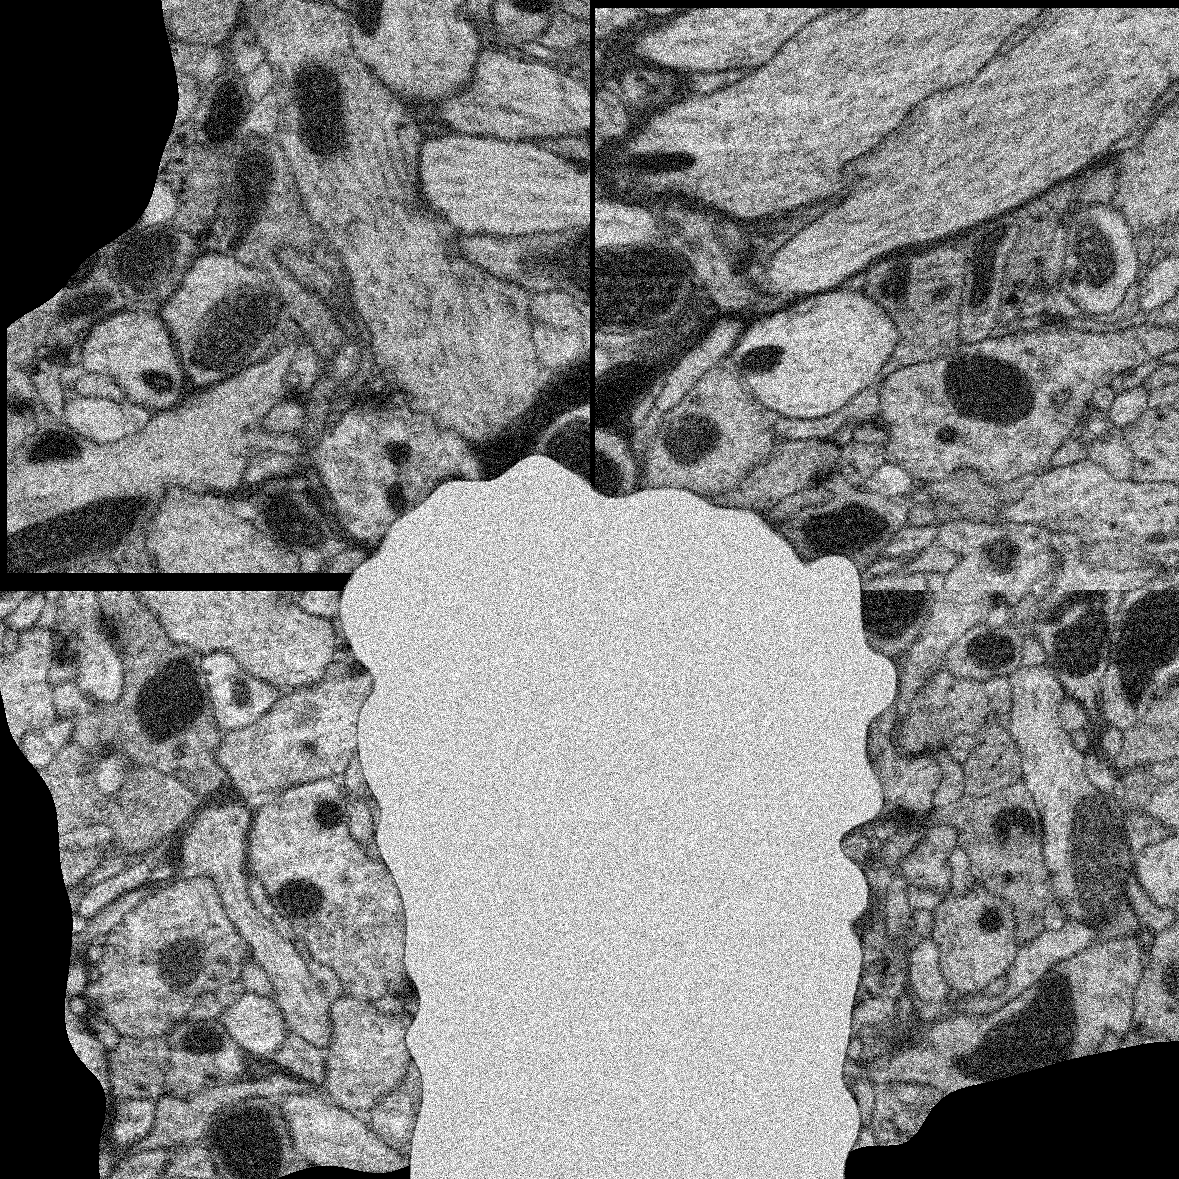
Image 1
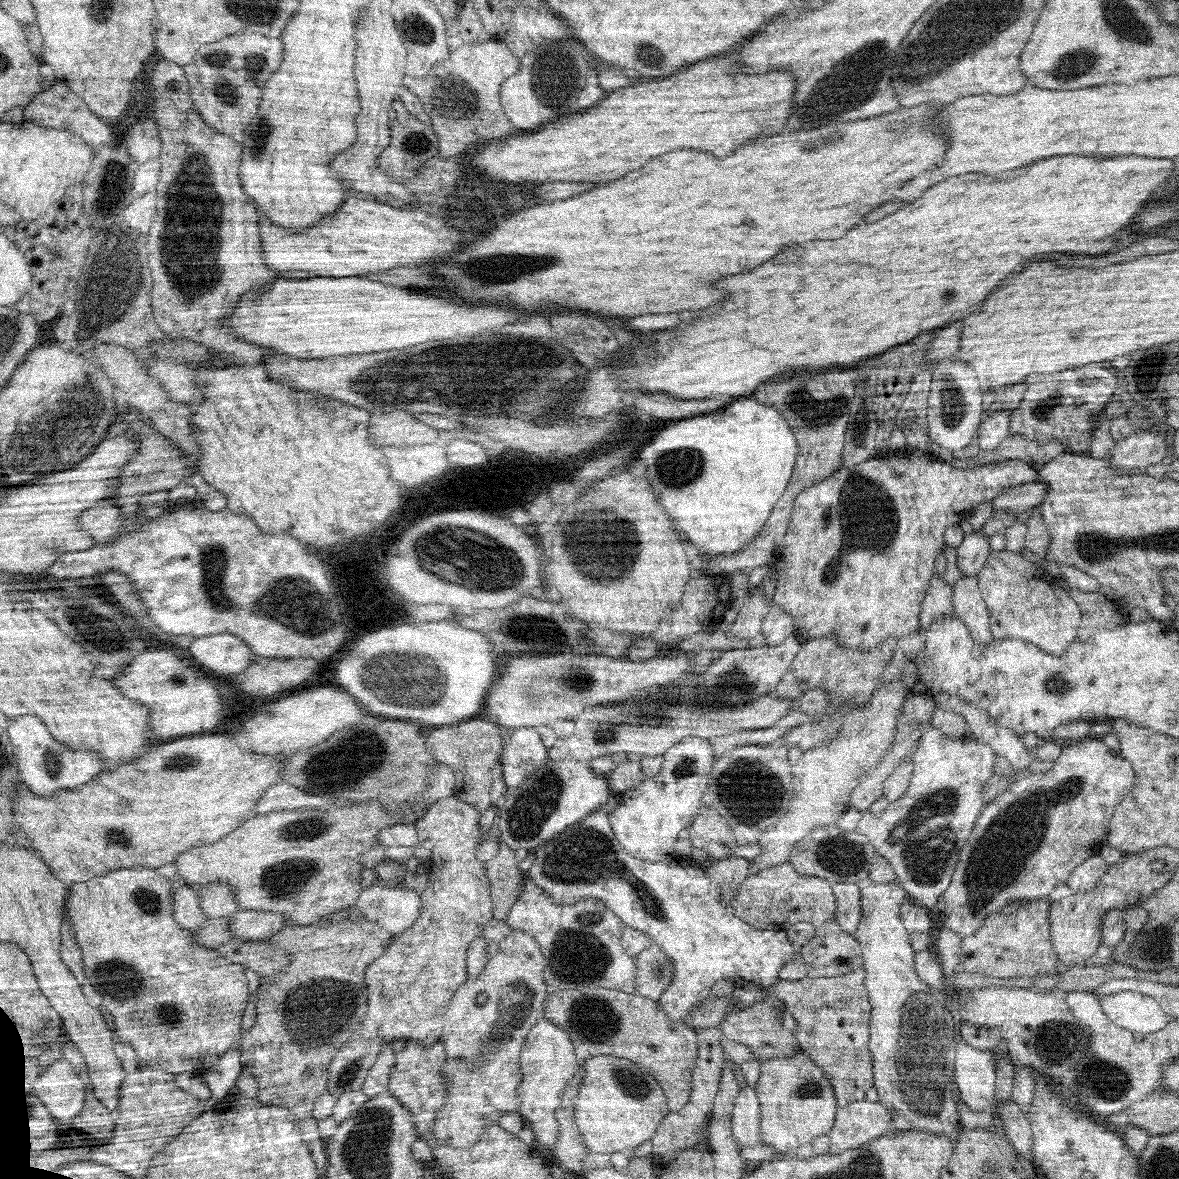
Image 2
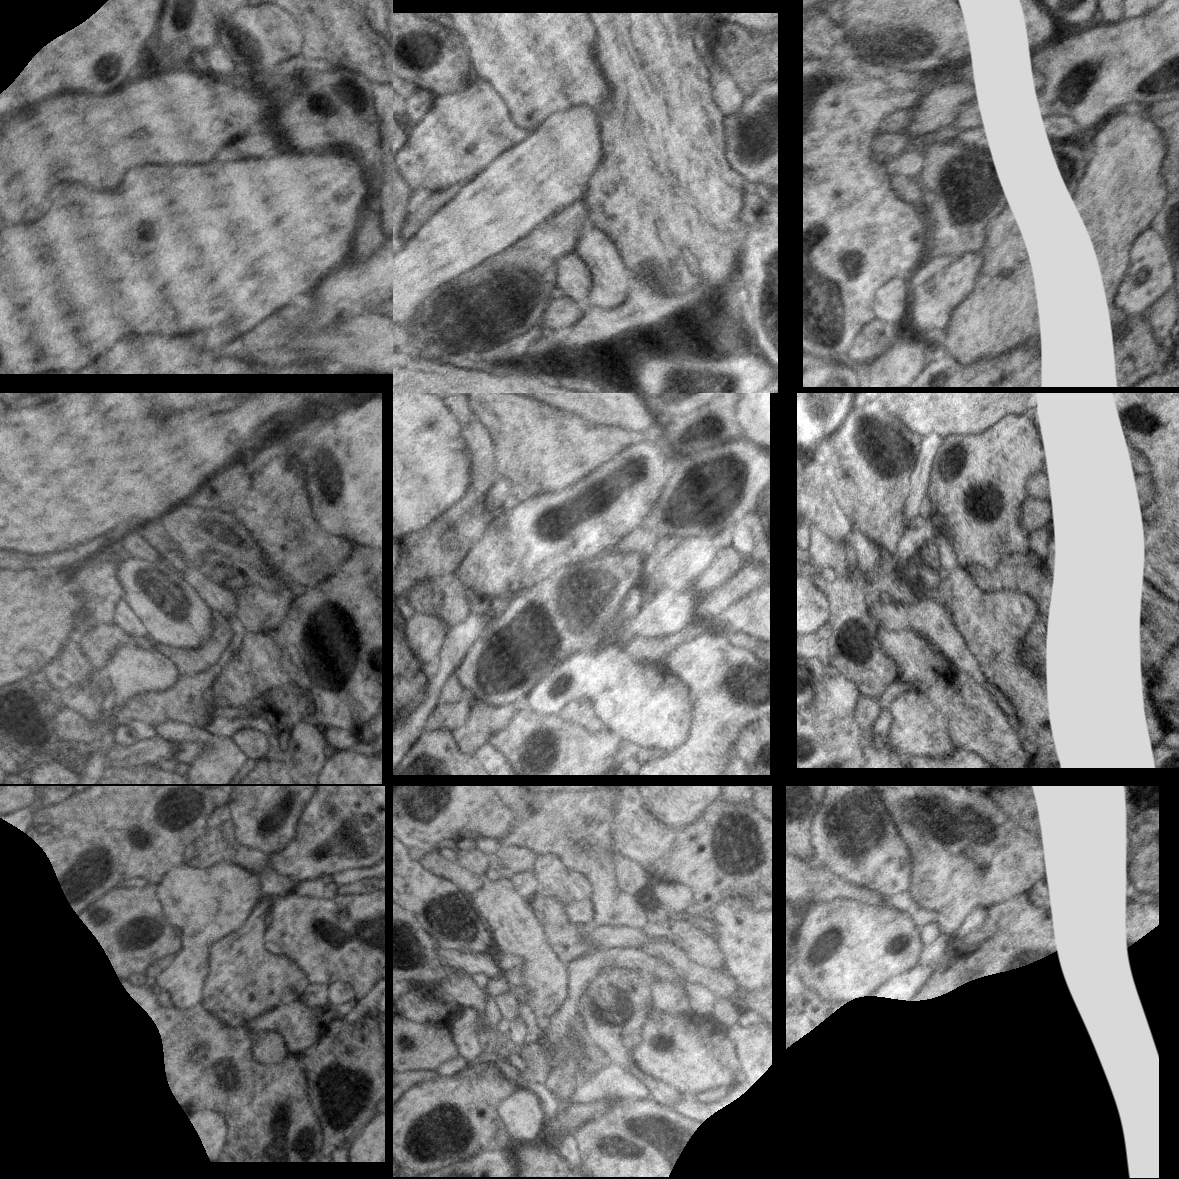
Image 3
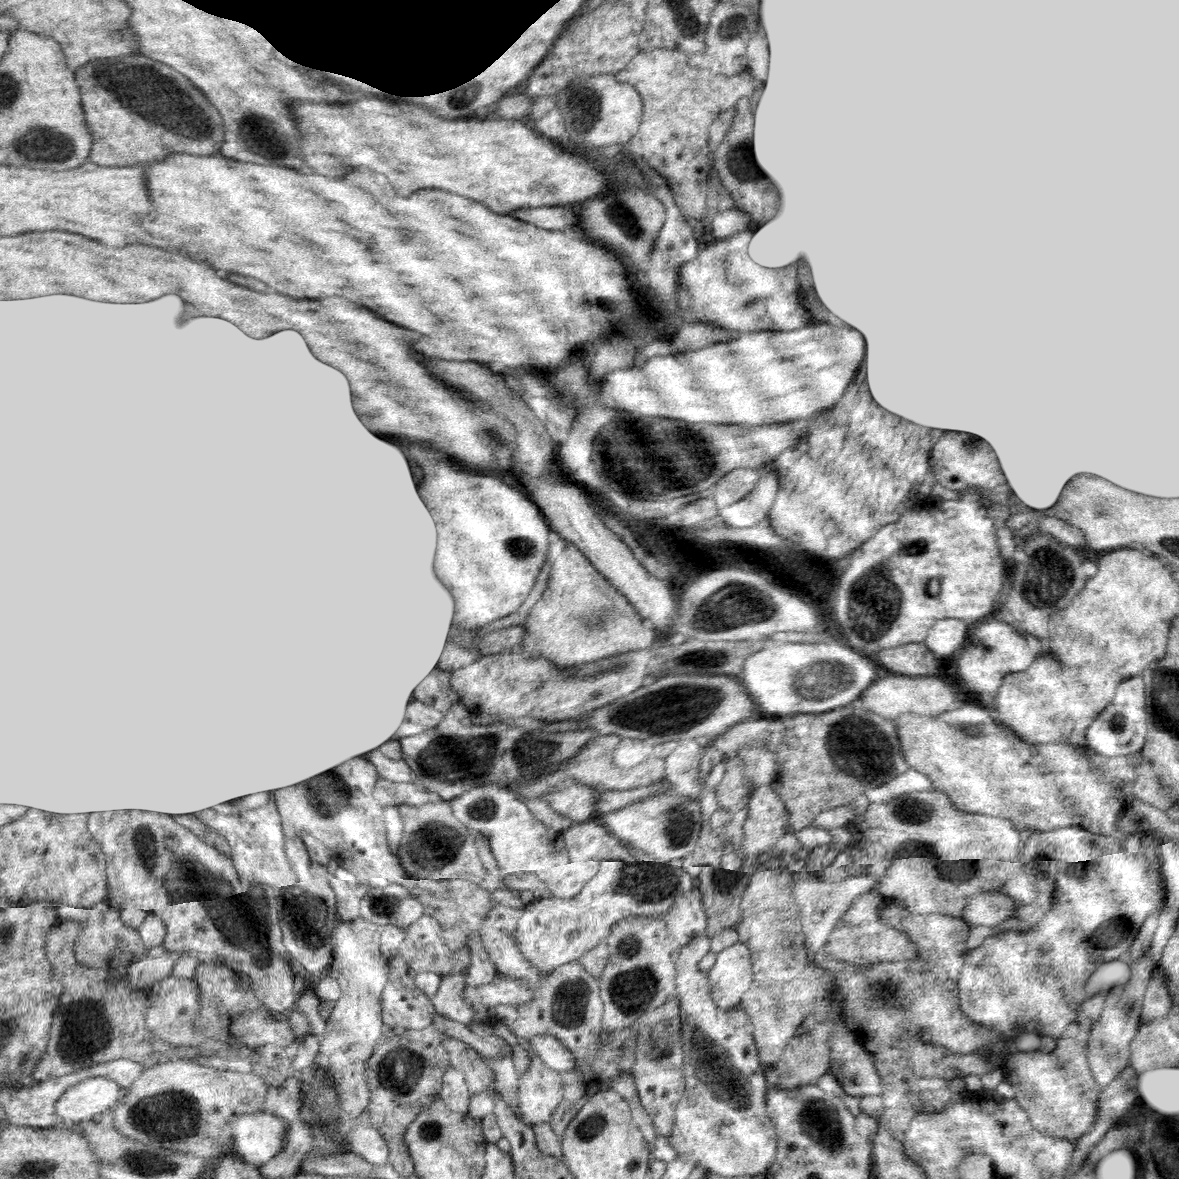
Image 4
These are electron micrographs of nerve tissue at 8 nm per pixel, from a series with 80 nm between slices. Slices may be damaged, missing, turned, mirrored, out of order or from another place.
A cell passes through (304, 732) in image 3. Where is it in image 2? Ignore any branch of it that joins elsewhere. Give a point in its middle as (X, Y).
(966, 599)

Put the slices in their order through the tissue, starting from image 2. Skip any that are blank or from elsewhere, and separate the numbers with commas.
2, 1, 4, 3

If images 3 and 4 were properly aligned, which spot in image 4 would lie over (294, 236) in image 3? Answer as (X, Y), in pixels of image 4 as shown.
(522, 310)

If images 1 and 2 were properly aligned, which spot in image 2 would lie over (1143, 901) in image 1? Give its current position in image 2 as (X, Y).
(959, 1094)

